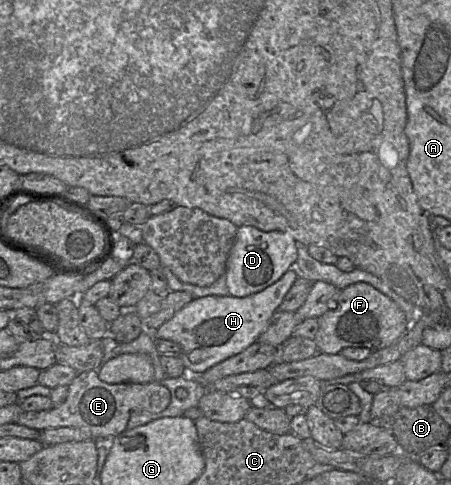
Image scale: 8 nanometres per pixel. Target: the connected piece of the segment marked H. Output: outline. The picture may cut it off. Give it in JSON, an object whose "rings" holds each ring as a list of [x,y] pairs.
{"rings":[[[289,268],[275,283],[265,289],[245,297],[206,296],[194,298],[175,315],[161,325],[155,332],[155,339],[166,339],[178,343],[182,348],[181,359],[185,366],[185,374],[196,378],[220,362],[235,356],[258,341],[273,314],[278,310],[285,295],[299,277],[296,268]]]}

